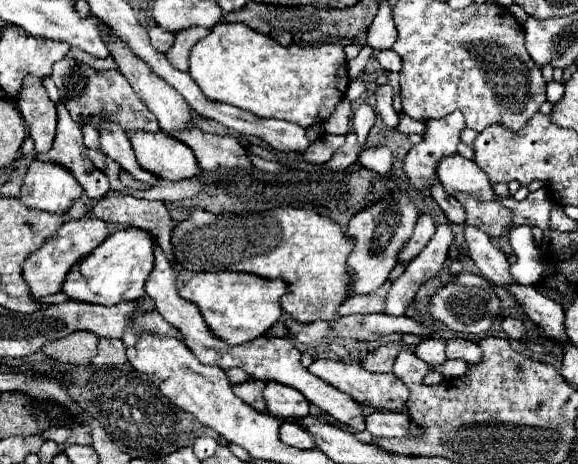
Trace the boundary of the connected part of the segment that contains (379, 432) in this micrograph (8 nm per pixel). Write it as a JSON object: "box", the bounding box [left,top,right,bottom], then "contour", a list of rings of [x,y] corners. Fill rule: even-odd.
{"box":[364,412,418,438],"contour":[[[370,412],[364,416],[366,430],[378,438],[398,438],[418,434],[412,420],[404,412]]]}

